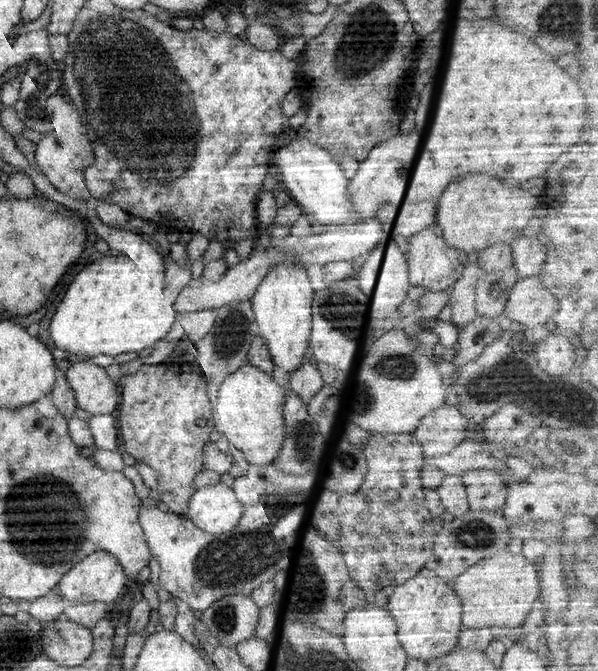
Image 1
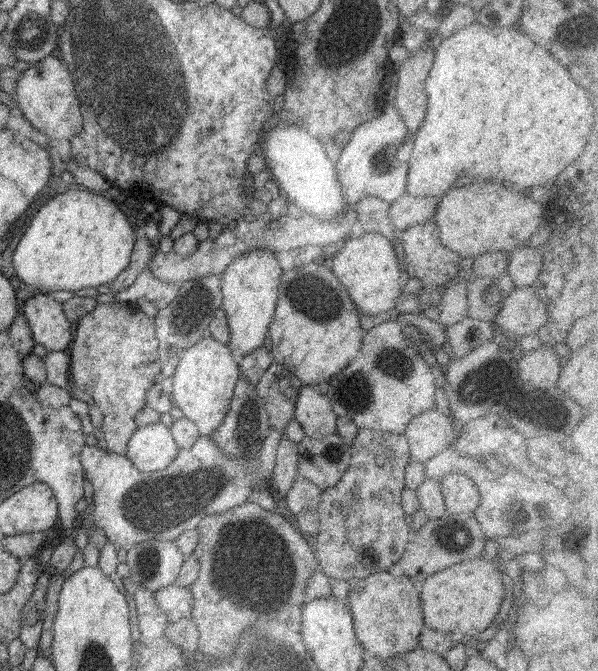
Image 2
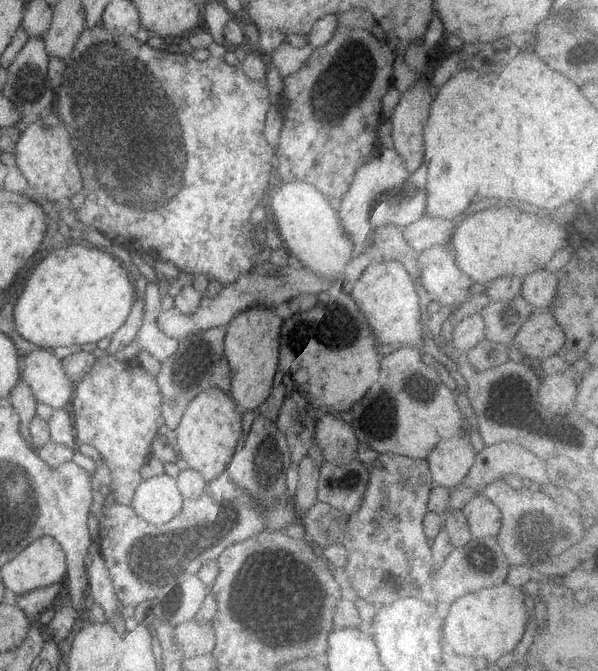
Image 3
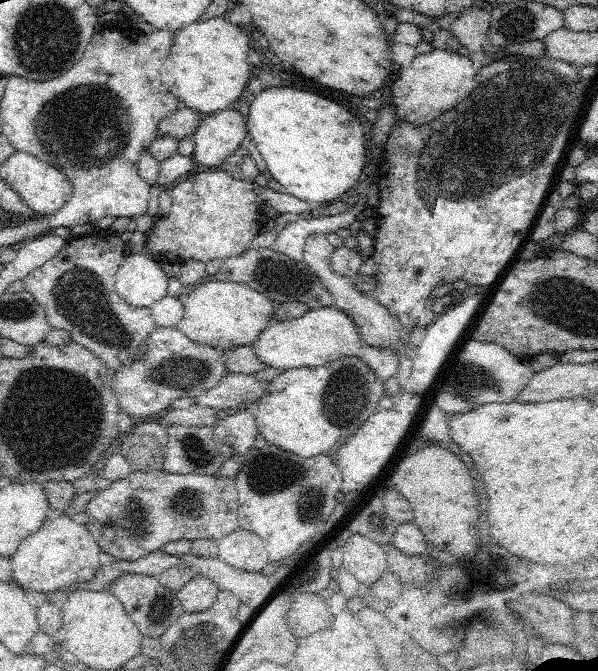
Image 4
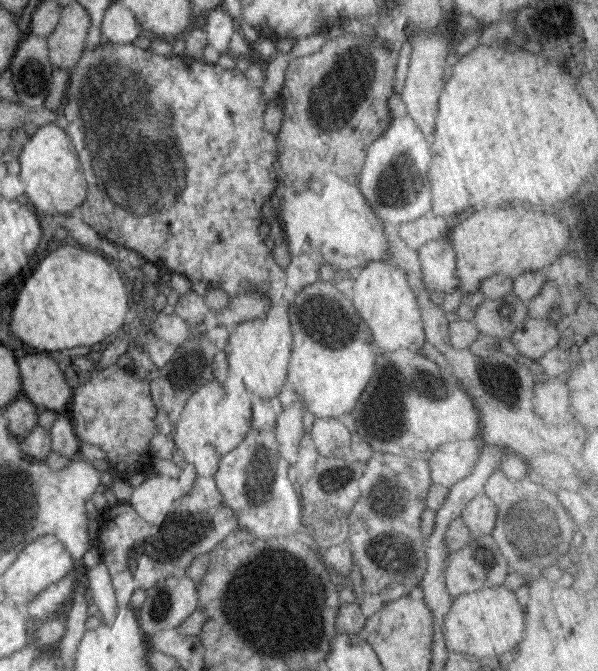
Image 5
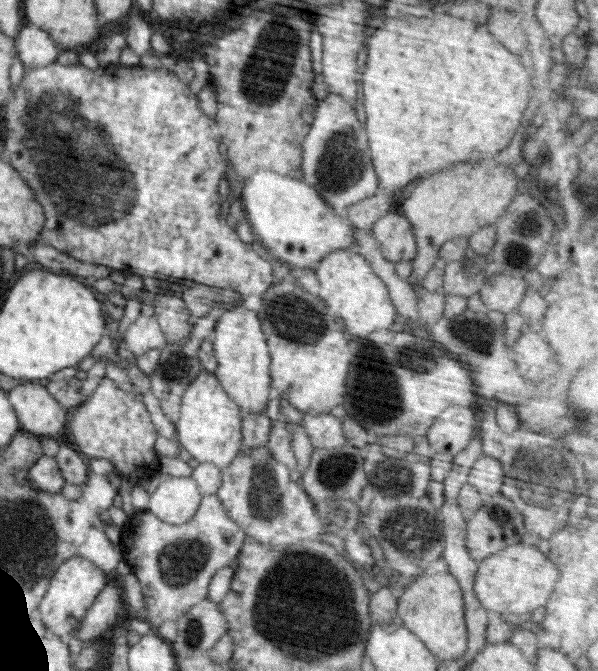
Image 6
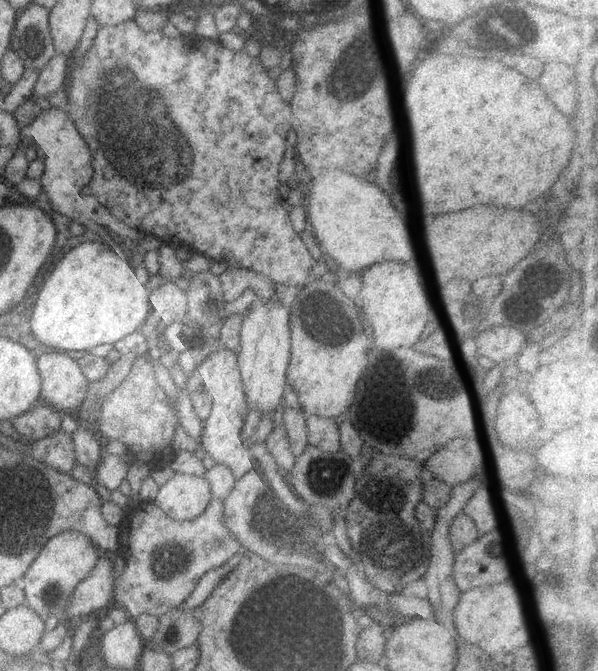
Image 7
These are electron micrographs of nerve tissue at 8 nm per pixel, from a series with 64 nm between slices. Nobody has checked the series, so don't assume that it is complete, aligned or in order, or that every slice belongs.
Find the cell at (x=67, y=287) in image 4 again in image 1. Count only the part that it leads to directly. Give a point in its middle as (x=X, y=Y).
(x=198, y=568)

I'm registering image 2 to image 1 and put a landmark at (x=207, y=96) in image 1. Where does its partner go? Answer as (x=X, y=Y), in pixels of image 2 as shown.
(x=197, y=69)

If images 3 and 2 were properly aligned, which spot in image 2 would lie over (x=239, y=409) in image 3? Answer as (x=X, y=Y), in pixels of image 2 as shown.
(x=235, y=358)

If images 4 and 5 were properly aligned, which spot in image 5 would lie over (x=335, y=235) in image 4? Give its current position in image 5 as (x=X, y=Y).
(x=163, y=305)

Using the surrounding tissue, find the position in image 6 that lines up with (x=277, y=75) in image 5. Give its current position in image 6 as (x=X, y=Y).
(x=204, y=61)

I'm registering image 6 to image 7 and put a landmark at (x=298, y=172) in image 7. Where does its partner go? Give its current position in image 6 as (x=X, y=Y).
(x=235, y=183)

